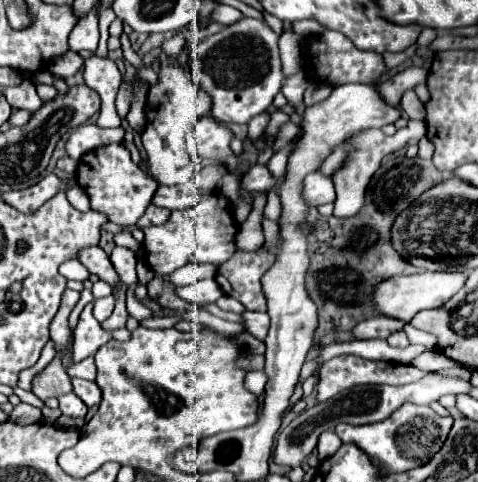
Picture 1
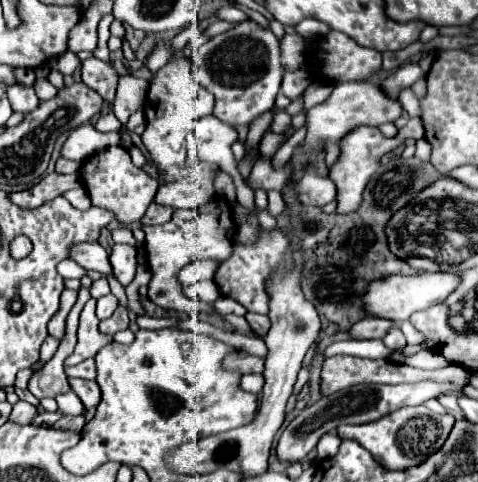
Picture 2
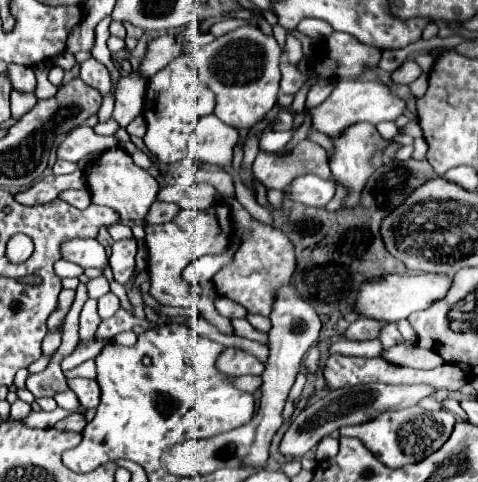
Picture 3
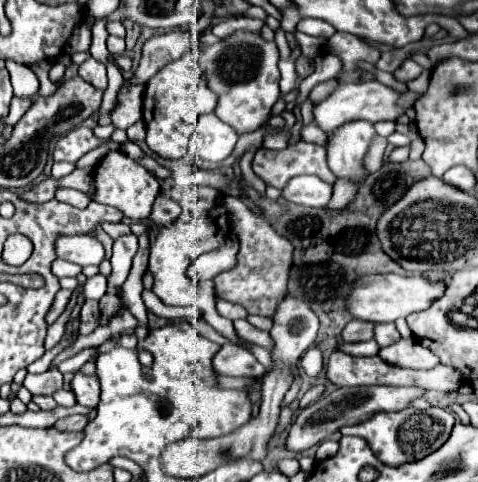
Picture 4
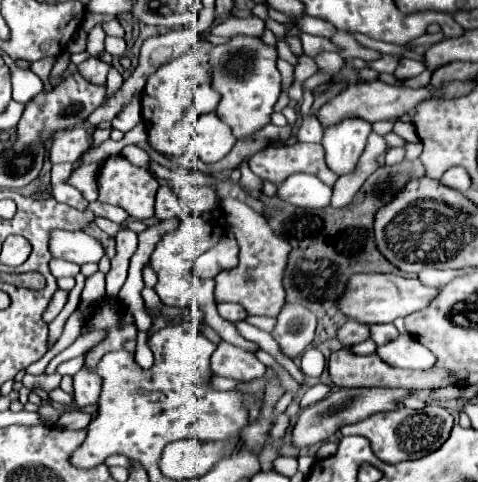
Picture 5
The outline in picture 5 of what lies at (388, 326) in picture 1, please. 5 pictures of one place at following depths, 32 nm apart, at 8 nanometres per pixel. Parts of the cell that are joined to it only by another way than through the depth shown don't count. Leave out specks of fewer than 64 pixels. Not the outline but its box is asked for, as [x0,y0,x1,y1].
[338,322,370,346]

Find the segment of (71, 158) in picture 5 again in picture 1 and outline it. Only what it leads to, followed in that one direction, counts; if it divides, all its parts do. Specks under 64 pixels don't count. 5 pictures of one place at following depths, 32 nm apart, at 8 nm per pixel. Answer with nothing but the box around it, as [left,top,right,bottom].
[66,124,126,160]

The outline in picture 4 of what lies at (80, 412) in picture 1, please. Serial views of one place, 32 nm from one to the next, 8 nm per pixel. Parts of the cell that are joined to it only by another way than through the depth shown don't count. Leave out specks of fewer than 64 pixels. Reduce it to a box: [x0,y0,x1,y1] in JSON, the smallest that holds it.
[54,390,76,408]

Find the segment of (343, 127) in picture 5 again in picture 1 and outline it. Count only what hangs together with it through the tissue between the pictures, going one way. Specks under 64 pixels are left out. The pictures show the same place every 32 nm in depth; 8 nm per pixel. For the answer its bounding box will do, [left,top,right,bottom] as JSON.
[332,120,426,218]

